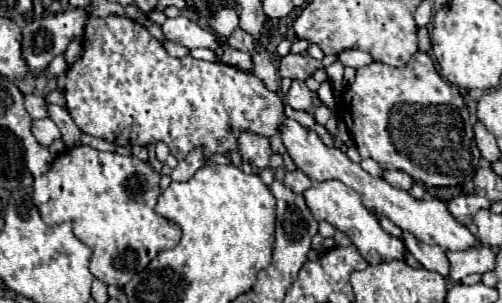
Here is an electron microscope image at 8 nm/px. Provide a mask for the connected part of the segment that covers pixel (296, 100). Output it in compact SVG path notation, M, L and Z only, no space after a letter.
M292 81L292 87L286 95L286 103L296 111L308 111L312 107L312 93L304 81Z

